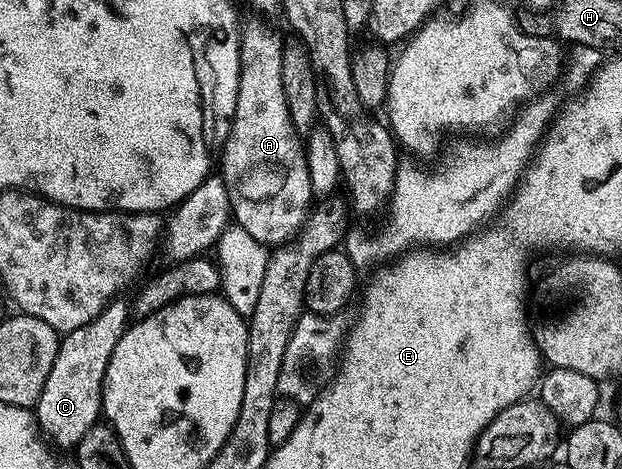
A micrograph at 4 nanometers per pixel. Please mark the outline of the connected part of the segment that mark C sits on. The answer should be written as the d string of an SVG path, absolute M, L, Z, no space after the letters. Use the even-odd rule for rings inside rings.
M118 303L107 304L106 309L93 322L61 337L56 362L52 362L52 374L48 374L48 382L44 382L44 390L36 405L38 425L55 445L70 449L77 446L80 438L84 438L89 428L99 421L106 367L112 358L112 350L116 350L116 342L120 342L128 324L127 305L125 308Z

